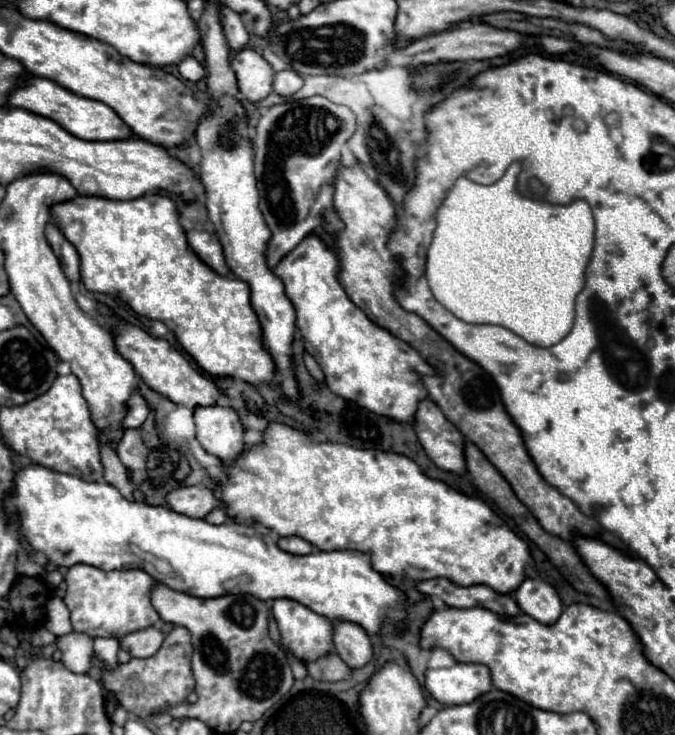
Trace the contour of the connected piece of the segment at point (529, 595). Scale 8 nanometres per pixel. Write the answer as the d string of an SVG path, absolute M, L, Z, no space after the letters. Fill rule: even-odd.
M526 577L514 591L514 599L522 613L534 617L540 623L554 623L562 613L562 603L552 585L542 579Z

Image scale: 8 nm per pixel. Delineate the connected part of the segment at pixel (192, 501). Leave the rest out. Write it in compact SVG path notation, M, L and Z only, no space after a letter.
M178 487L166 495L166 503L172 511L188 517L204 517L216 505L220 505L218 495L206 487Z

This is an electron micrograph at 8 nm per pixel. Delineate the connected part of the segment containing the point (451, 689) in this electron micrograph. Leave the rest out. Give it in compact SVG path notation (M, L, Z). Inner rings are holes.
M456 663L454 667L426 671L424 687L442 705L464 705L490 691L492 681L486 665Z

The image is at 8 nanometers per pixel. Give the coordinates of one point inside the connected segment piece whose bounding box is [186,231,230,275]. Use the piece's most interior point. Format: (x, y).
(206, 245)

